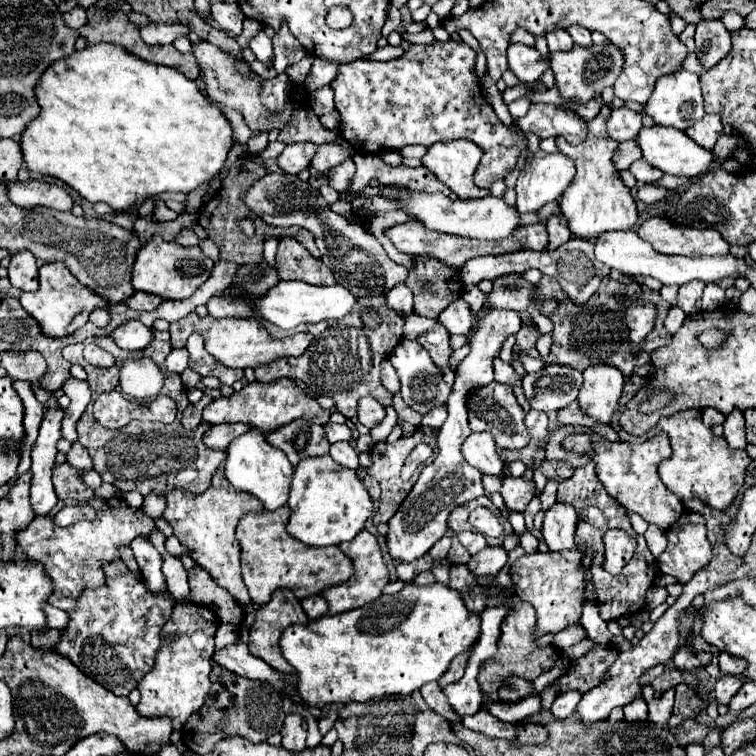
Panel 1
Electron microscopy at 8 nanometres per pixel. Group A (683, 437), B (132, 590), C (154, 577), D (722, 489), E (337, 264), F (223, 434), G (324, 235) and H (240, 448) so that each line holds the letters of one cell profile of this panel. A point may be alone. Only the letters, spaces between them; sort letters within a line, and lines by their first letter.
A D
B
C
E G
F
H

